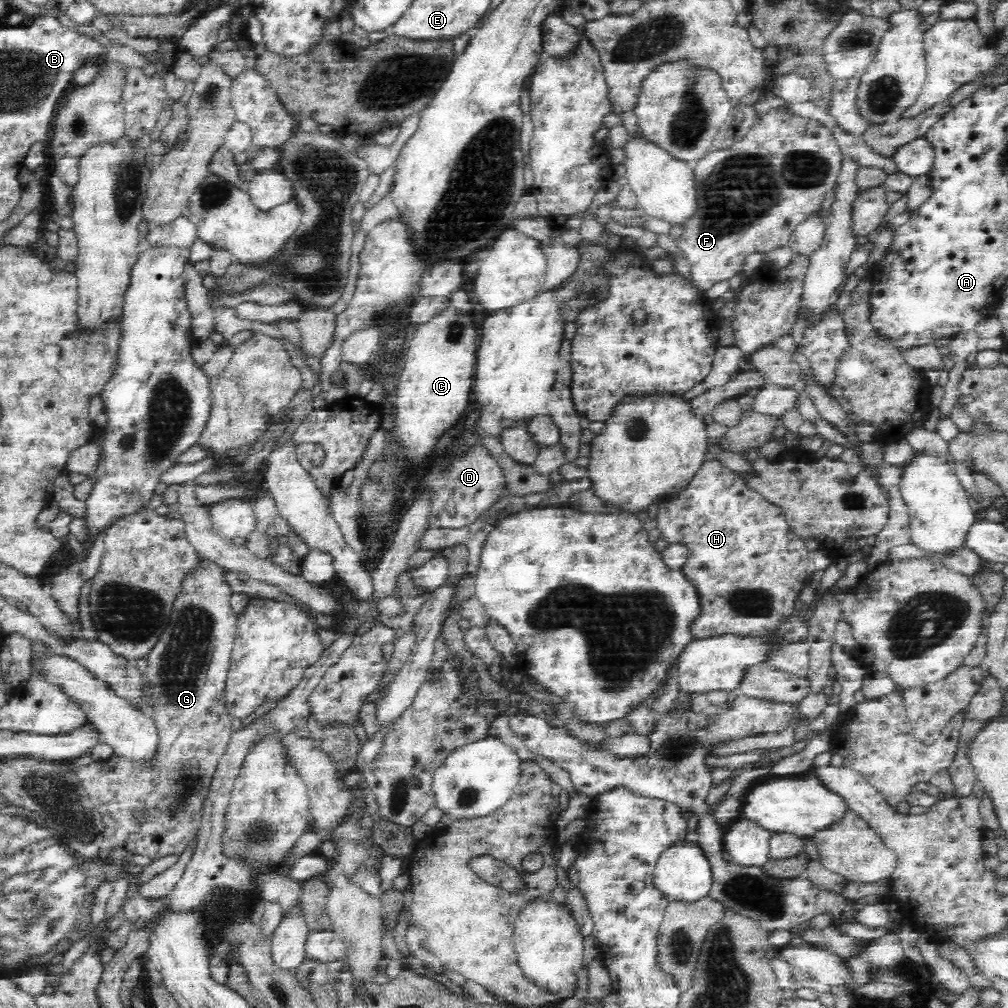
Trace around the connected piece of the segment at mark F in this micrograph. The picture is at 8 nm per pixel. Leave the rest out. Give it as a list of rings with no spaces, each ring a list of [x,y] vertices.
[[[783,107],[774,108],[767,114],[764,114],[764,116],[758,118],[754,126],[748,131],[748,134],[746,134],[740,142],[736,142],[736,144],[733,144],[730,148],[722,150],[712,148],[706,153],[706,156],[701,158],[693,169],[696,182],[698,210],[683,226],[683,233],[681,236],[676,238],[678,248],[683,251],[686,260],[690,263],[689,280],[692,281],[692,284],[696,285],[700,291],[706,292],[717,282],[730,280],[730,278],[734,278],[736,274],[742,274],[745,258],[749,254],[753,252],[770,252],[770,250],[774,250],[774,248],[789,246],[792,232],[794,232],[802,222],[810,220],[811,215],[821,210],[822,202],[824,202],[826,194],[835,186],[840,172],[842,155],[841,145],[838,144],[835,135],[832,134],[832,131],[830,131],[828,127],[822,125],[815,119],[804,119],[794,116],[792,110],[786,110],[786,108]]]

